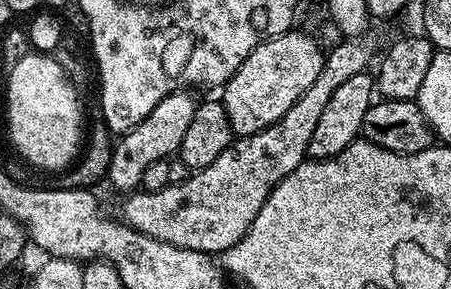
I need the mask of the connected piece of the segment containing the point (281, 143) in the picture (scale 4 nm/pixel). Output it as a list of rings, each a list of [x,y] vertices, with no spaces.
[[[372,34],[362,36],[349,36],[339,41],[331,49],[327,49],[322,74],[318,74],[318,82],[278,118],[266,130],[258,130],[258,134],[241,136],[233,139],[229,148],[222,150],[210,166],[193,171],[188,174],[184,180],[177,184],[167,184],[162,190],[157,192],[145,192],[137,190],[123,197],[124,205],[121,206],[119,215],[124,223],[128,224],[136,232],[146,234],[150,238],[158,238],[158,242],[166,242],[170,246],[178,246],[186,250],[195,252],[206,252],[209,254],[223,254],[229,252],[242,237],[250,230],[254,218],[258,218],[258,210],[266,202],[266,198],[300,164],[305,163],[308,156],[308,147],[310,146],[310,137],[314,134],[314,129],[318,127],[318,121],[322,114],[322,109],[326,107],[326,102],[330,102],[330,94],[342,86],[342,82],[354,78],[354,74],[365,71],[369,66],[368,63],[377,55],[376,40]]]

